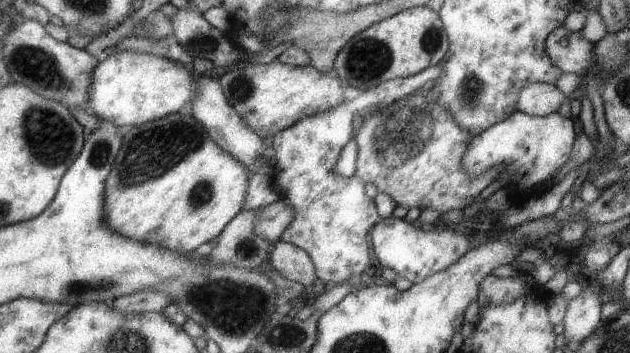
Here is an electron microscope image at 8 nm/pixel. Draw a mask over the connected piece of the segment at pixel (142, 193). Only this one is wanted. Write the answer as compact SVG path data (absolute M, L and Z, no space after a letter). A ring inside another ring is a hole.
M180 112L173 113L162 117L162 119L155 119L143 123L142 125L132 126L130 131L123 136L122 145L118 152L118 157L112 166L112 171L106 179L106 197L104 197L104 205L106 205L106 223L114 229L116 233L120 233L128 239L142 241L142 243L158 243L164 245L172 251L182 251L182 253L193 253L198 249L204 249L208 242L216 240L217 237L224 231L224 228L240 211L243 210L244 201L246 201L246 191L248 191L248 177L250 171L246 165L240 163L236 157L231 153L224 151L214 140L211 139L207 129L199 121L194 119L191 113L180 115Z

